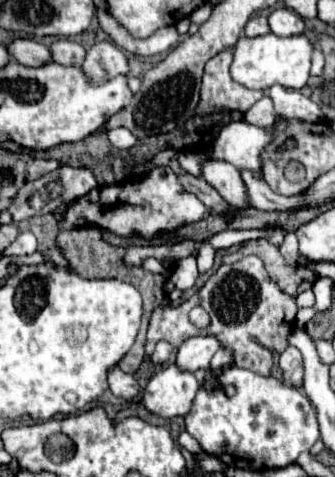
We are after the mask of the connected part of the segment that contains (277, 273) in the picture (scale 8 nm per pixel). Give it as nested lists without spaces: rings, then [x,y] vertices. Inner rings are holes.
[[[265,239],[243,243],[237,253],[225,255],[223,263],[233,263],[233,261],[239,259],[239,255],[257,255],[257,257],[261,257],[269,277],[273,277],[273,281],[277,281],[277,285],[281,285],[281,289],[285,289],[285,293],[289,293],[289,295],[297,295],[297,293],[309,289],[317,279],[317,275],[311,267],[287,265],[283,255],[279,253],[279,249],[273,243],[265,241]]]

